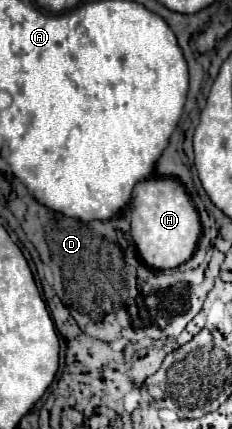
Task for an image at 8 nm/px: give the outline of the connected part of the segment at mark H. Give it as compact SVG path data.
M147 178L139 182L131 198L131 236L143 262L155 270L171 270L187 262L202 234L197 210L183 184L173 178Z

